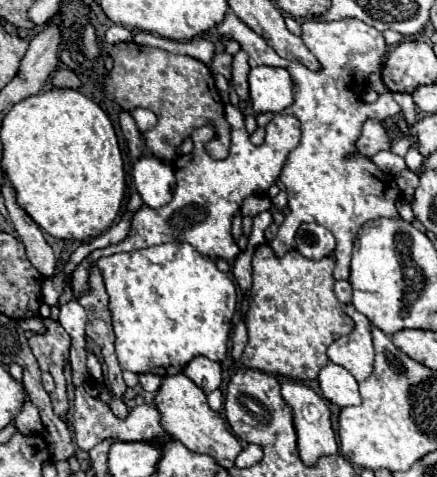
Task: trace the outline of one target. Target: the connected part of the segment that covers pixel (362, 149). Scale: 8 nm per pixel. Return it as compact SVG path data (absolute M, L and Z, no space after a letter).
M366 120L362 136L356 142L358 152L364 156L374 156L380 150L390 150L392 142L388 136L388 126L380 120Z

